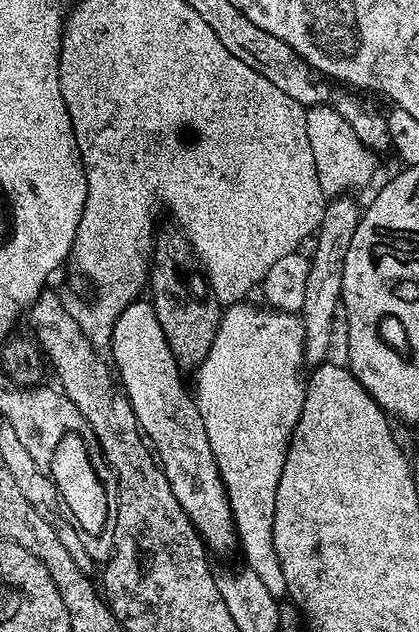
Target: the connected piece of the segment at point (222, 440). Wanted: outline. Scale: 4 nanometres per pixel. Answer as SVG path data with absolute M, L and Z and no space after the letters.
M237 303L223 310L218 335L214 335L214 343L206 359L194 373L194 398L229 499L238 549L244 552L243 564L254 571L258 579L262 579L270 595L283 598L288 588L286 575L282 575L282 567L274 551L274 503L278 495L278 479L282 479L282 467L286 463L288 444L302 415L306 388L304 322L295 313L283 313L269 307L259 309L256 305L248 304Z

